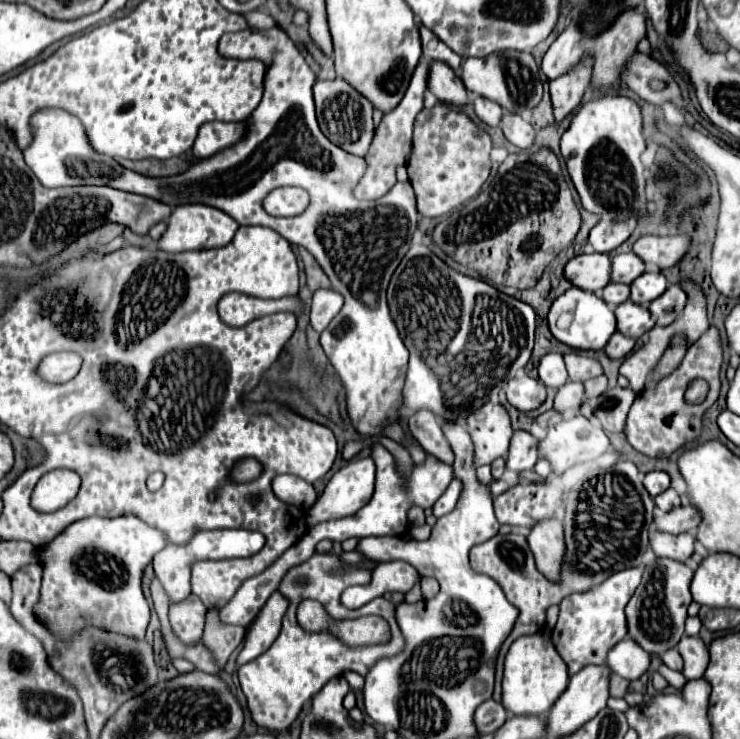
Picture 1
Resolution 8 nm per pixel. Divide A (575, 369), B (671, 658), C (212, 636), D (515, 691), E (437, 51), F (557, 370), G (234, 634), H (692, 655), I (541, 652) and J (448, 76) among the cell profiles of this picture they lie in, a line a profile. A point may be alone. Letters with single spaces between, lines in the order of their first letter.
A
B
C G
D I
E
F
H
J

